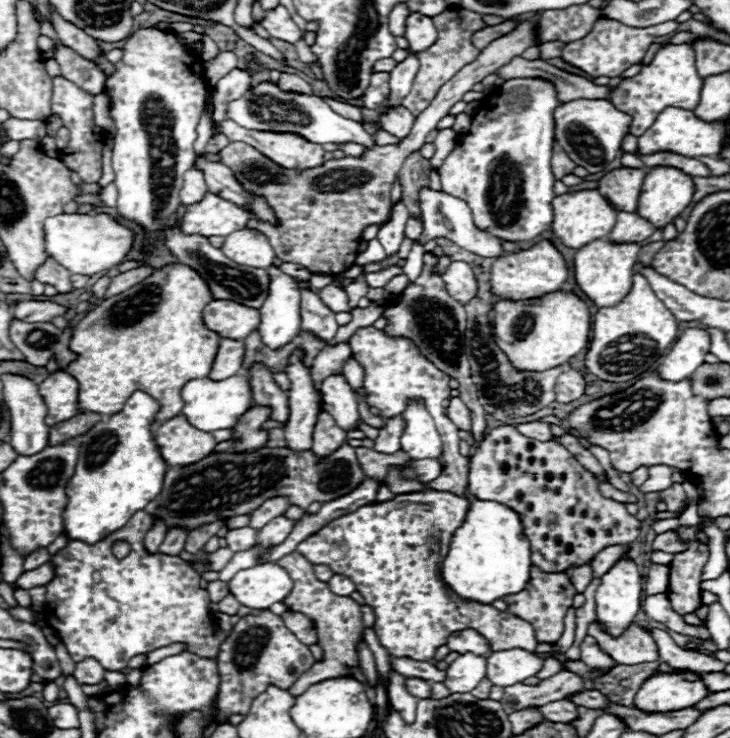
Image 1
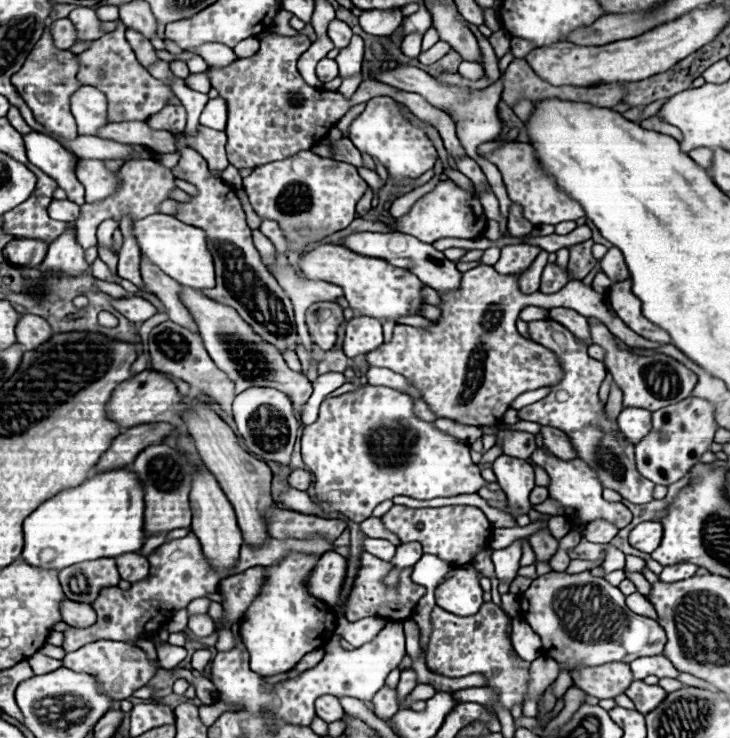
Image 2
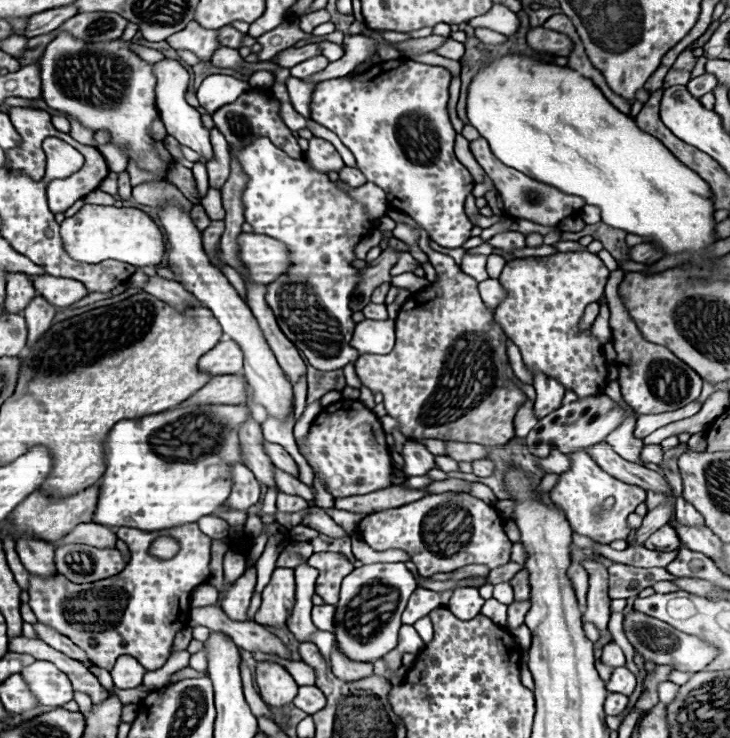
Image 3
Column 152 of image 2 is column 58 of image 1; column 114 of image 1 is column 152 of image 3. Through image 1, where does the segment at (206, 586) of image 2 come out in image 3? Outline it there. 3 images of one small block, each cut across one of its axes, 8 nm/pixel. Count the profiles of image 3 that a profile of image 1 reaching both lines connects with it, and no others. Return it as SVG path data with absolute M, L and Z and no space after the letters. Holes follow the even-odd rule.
M198 524L178 526L176 530L160 530L162 534L140 534L140 530L118 530L116 536L130 548L132 560L116 578L92 582L92 586L76 586L68 578L54 574L52 578L30 576L30 608L38 622L52 626L80 646L86 656L100 668L112 670L118 656L134 656L147 671L162 667L178 630L184 630L190 612L190 592L204 584L210 576L210 544L212 538L202 534ZM158 536L172 536L180 542L180 552L172 560L156 560L148 554L148 546Z

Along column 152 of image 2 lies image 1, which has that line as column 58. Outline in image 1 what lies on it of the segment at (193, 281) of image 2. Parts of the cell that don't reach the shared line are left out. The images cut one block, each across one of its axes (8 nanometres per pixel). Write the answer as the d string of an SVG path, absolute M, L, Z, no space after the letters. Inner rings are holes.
M58 214L50 216L44 222L44 244L46 254L52 256L60 266L64 266L70 274L86 274L92 276L102 270L110 270L118 266L124 256L130 252L134 244L134 232L120 226L106 214Z

